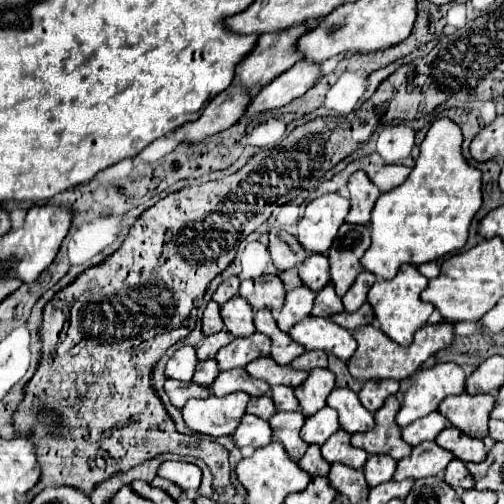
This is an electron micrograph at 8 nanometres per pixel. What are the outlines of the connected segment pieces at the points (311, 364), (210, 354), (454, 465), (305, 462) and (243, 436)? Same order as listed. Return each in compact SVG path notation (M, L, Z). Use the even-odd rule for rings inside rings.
M316 350L304 352L296 360L290 362L290 366L294 370L306 370L306 372L310 372L314 368L326 368L326 364L328 364L328 358L326 358L326 354L322 350L320 352L316 352Z
M224 330L218 332L218 334L212 334L212 336L208 336L208 338L196 348L196 358L198 358L198 360L210 360L210 358L214 358L216 352L218 352L222 346L226 346L228 342L232 342L232 336L230 336L230 334L224 334Z
M454 458L448 466L446 466L446 472L444 472L444 482L446 482L450 488L454 488L454 490L458 490L458 488L462 488L462 490L474 488L472 476L468 474L466 466L464 466L460 460L456 460L456 458Z
M308 446L306 454L298 460L298 466L308 472L312 478L314 476L326 476L328 470L330 470L330 464L322 460L322 454L320 454L320 446Z
M246 414L240 422L240 426L236 428L236 432L232 434L234 438L234 446L236 448L262 448L266 444L272 442L272 432L268 430L268 422L260 420L252 414Z

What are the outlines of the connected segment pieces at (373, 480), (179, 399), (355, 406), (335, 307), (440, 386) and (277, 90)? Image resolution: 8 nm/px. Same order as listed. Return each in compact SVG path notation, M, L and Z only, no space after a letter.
M382 454L368 456L368 460L366 460L364 468L362 468L366 484L370 488L388 482L394 476L394 470L396 470L396 462L392 462L392 458L384 458Z
M166 380L164 390L166 390L172 406L176 406L176 408L184 406L184 402L190 398L206 398L208 396L208 390L200 390L200 386L192 386L192 382L182 384L182 382Z
M334 388L332 394L326 400L328 406L332 406L338 412L340 428L348 434L358 434L372 430L372 412L364 410L360 406L358 396L348 388Z
M332 284L324 286L324 290L320 290L316 294L316 300L314 300L314 306L312 306L312 316L324 316L324 318L330 318L332 314L336 312L342 312L344 306L340 302L340 298L336 296L336 292L332 290Z
M436 364L410 376L410 386L402 396L396 424L400 428L412 424L418 418L428 416L450 394L464 392L466 374L456 364Z
M306 58L300 60L296 66L292 66L276 80L272 80L268 86L264 86L256 98L252 98L246 116L276 110L290 104L292 100L304 96L310 88L314 88L320 78L320 64L314 64Z

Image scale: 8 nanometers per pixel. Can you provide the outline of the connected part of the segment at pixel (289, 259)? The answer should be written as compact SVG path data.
M270 234L270 244L268 244L268 252L270 252L270 258L276 266L276 270L290 270L294 266L300 266L300 262L306 258L306 254L300 250L300 252L292 252L290 246L286 242L282 242L278 238L278 234Z

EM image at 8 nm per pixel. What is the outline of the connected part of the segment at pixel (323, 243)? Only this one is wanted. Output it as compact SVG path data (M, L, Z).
M336 192L324 194L306 206L304 216L294 230L294 236L308 254L326 254L346 214L348 214L346 198L342 198Z

